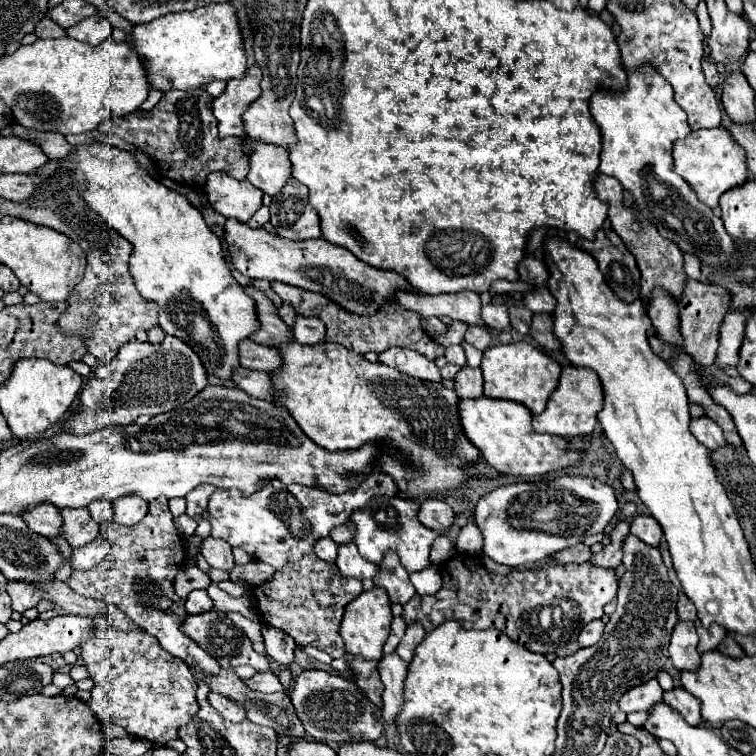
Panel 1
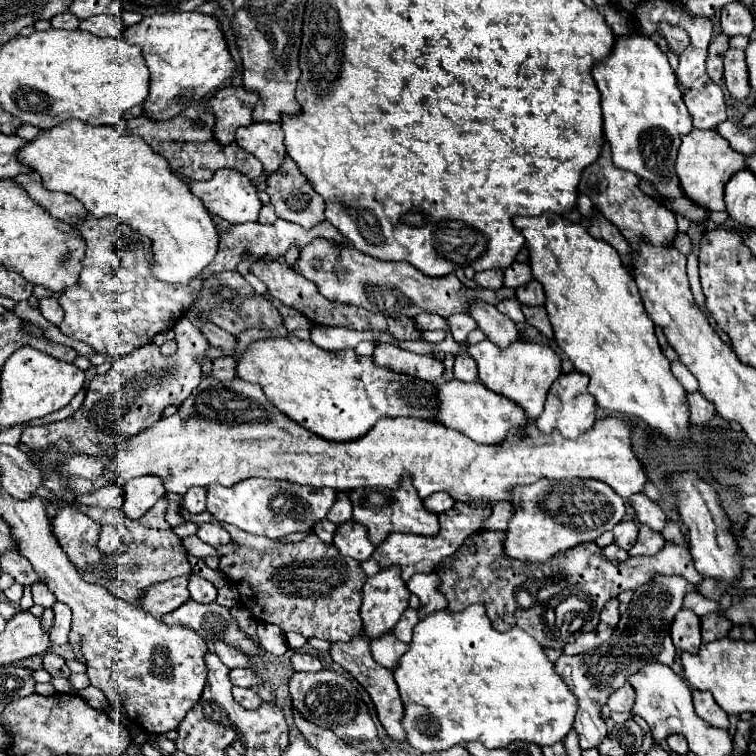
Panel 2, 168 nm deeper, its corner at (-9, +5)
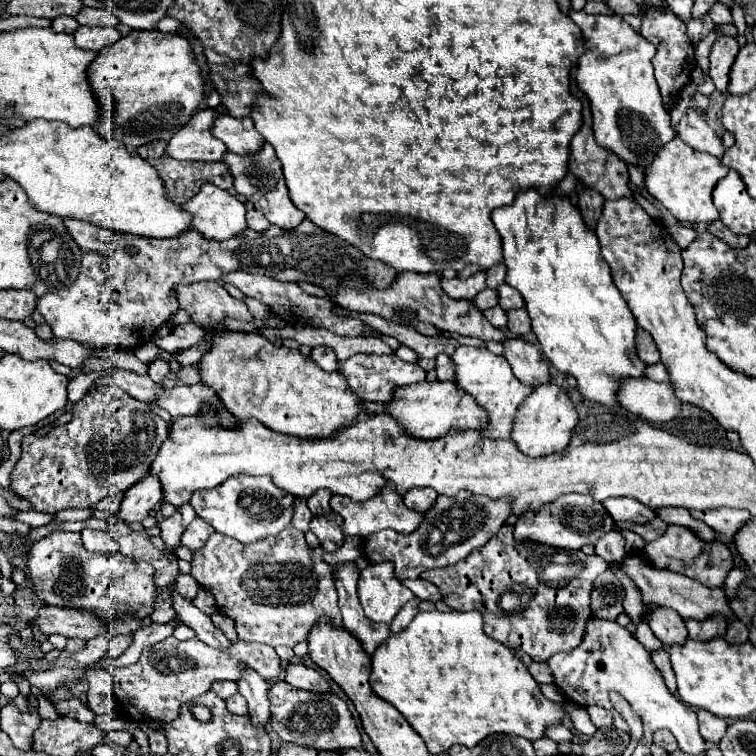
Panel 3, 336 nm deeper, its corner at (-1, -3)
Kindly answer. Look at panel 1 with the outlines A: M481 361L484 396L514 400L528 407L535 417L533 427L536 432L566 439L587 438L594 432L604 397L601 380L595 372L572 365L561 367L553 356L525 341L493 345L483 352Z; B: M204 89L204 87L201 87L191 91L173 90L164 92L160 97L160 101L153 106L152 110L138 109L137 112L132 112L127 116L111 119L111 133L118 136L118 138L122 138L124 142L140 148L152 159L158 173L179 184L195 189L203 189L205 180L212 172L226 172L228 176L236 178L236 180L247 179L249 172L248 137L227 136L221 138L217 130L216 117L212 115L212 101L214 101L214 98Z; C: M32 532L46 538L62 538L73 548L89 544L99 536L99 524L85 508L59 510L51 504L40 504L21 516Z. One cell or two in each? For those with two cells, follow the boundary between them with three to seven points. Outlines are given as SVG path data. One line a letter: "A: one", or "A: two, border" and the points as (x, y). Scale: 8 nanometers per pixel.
A: two, border (562, 367), (558, 382), (548, 397), (545, 408), (535, 417)
B: one
C: two, border (59, 510), (59, 516), (62, 520), (61, 533), (65, 539)

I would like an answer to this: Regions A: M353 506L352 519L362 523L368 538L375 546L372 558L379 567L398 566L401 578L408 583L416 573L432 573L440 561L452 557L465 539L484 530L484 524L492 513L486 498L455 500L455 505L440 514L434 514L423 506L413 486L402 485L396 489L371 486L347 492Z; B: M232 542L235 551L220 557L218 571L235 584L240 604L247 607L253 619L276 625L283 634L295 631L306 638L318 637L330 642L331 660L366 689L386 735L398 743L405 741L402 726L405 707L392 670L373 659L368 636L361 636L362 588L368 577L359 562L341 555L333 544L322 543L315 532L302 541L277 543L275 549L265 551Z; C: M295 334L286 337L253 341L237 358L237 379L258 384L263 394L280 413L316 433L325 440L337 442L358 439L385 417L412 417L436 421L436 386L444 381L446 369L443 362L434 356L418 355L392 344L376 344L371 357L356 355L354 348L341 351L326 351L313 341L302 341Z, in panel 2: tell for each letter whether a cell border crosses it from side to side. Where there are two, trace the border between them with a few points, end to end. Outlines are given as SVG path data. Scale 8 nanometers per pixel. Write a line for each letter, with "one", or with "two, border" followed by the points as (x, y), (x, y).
A: two, border (438, 514), (439, 528), (435, 534), (426, 536), (412, 532), (393, 531), (376, 545)
B: two, border (360, 634), (351, 637), (347, 641), (333, 641), (330, 643)
C: two, border (371, 357), (372, 362), (378, 366), (426, 380), (435, 386)

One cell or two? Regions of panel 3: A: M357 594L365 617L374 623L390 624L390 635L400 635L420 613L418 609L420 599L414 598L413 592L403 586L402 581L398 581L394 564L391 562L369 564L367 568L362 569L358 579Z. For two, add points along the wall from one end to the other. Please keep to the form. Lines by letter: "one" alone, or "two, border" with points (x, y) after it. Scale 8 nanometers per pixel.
A: two, border (414, 598), (411, 598), (394, 615), (390, 624)

